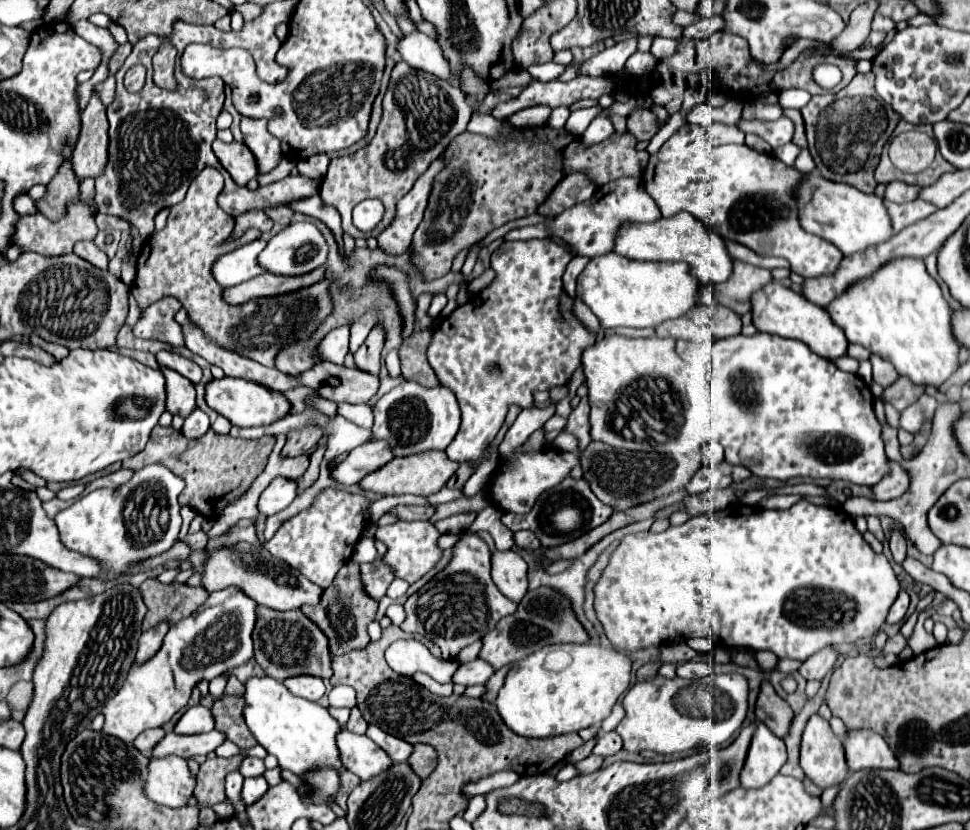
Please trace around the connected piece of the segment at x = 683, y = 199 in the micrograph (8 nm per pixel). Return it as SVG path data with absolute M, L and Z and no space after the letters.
M678 129L662 149L650 157L650 163L644 171L644 189L656 201L662 217L670 217L678 211L688 211L692 217L702 221L706 227L718 235L738 241L750 247L762 257L784 257L790 261L792 271L802 277L818 277L834 273L842 261L842 253L834 243L802 231L798 225L798 211L794 201L794 187L802 179L802 173L794 167L786 167L772 155L758 153L748 145L722 145L712 147L702 143L700 129Z

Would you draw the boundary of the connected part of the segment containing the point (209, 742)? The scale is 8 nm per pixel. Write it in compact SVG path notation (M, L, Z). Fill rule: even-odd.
M210 731L210 733L200 733L200 735L178 735L178 733L168 733L158 747L154 747L152 755L178 755L184 759L190 759L194 755L206 755L214 751L218 745L226 741L226 735L220 731Z

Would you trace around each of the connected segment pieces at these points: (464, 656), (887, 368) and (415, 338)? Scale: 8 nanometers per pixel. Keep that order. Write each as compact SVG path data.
M478 641L478 643L472 643L470 647L466 647L460 655L458 655L458 659L460 659L460 663L466 663L466 661L472 661L472 659L476 659L478 657L478 653L480 653L480 649L482 649L482 641Z
M870 355L870 363L872 363L872 379L880 387L890 387L898 379L894 365L888 363L886 359L882 359L880 355Z
M426 329L406 337L400 347L404 379L422 383L424 387L434 387L440 383L436 381L436 373L430 371L430 363L426 359L426 347L430 339L432 339L432 329Z

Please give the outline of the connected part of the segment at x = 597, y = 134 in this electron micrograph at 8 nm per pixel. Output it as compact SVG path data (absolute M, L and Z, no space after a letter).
M600 115L600 117L596 117L596 119L590 123L590 127L584 131L582 139L584 139L586 145L594 145L594 143L598 143L598 141L604 141L604 139L610 137L612 133L614 133L614 125L612 125L610 117Z

